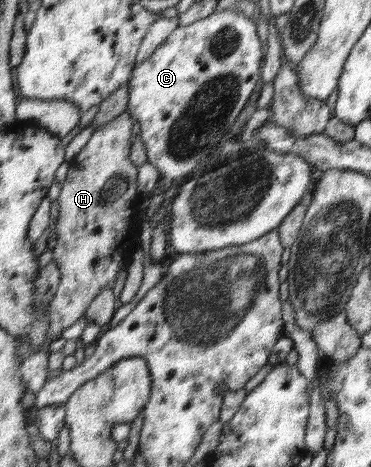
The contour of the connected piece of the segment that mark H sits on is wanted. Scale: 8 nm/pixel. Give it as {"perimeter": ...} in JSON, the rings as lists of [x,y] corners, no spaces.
{"perimeter":[[[126,111],[122,116],[110,122],[110,124],[100,127],[90,139],[90,144],[86,146],[85,150],[72,162],[72,166],[69,168],[69,175],[67,176],[59,199],[61,203],[61,212],[58,219],[57,233],[59,234],[60,241],[59,245],[54,250],[54,260],[60,263],[63,278],[60,289],[51,304],[51,314],[49,314],[51,318],[51,330],[49,330],[48,344],[54,342],[54,340],[58,340],[70,326],[74,326],[82,316],[85,316],[86,310],[90,308],[90,304],[92,304],[92,302],[96,300],[96,297],[100,296],[106,288],[108,288],[108,290],[114,290],[120,270],[129,272],[129,268],[132,266],[133,260],[135,259],[135,252],[141,247],[140,236],[142,236],[142,222],[148,220],[147,216],[144,215],[144,210],[142,210],[142,204],[147,202],[149,198],[142,195],[140,190],[138,190],[138,172],[140,172],[140,170],[138,170],[139,168],[134,166],[134,162],[130,160],[132,156],[132,146],[134,145],[134,143],[132,144],[132,136],[138,133],[134,120],[135,118],[132,116],[132,113]]]}

